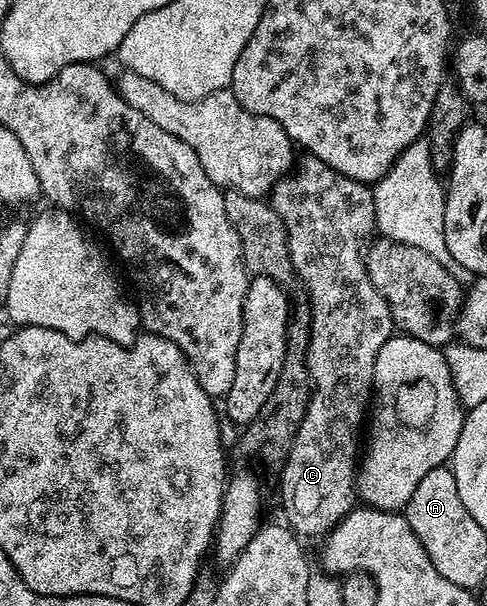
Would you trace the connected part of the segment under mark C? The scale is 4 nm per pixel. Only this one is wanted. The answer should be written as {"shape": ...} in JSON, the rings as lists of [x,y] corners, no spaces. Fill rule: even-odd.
{"shape":[[[305,153],[296,160],[293,170],[274,185],[271,202],[285,226],[294,276],[299,283],[301,279],[310,303],[307,310],[309,348],[305,360],[311,394],[303,421],[295,433],[295,441],[289,447],[289,456],[280,468],[281,507],[285,510],[284,522],[294,535],[324,537],[354,510],[358,502],[359,448],[363,443],[363,428],[374,394],[373,366],[379,349],[383,349],[385,342],[393,338],[395,324],[387,301],[379,289],[375,289],[369,270],[365,267],[367,244],[374,238],[377,226],[373,187],[370,184],[355,181],[319,161],[319,157]]]}

